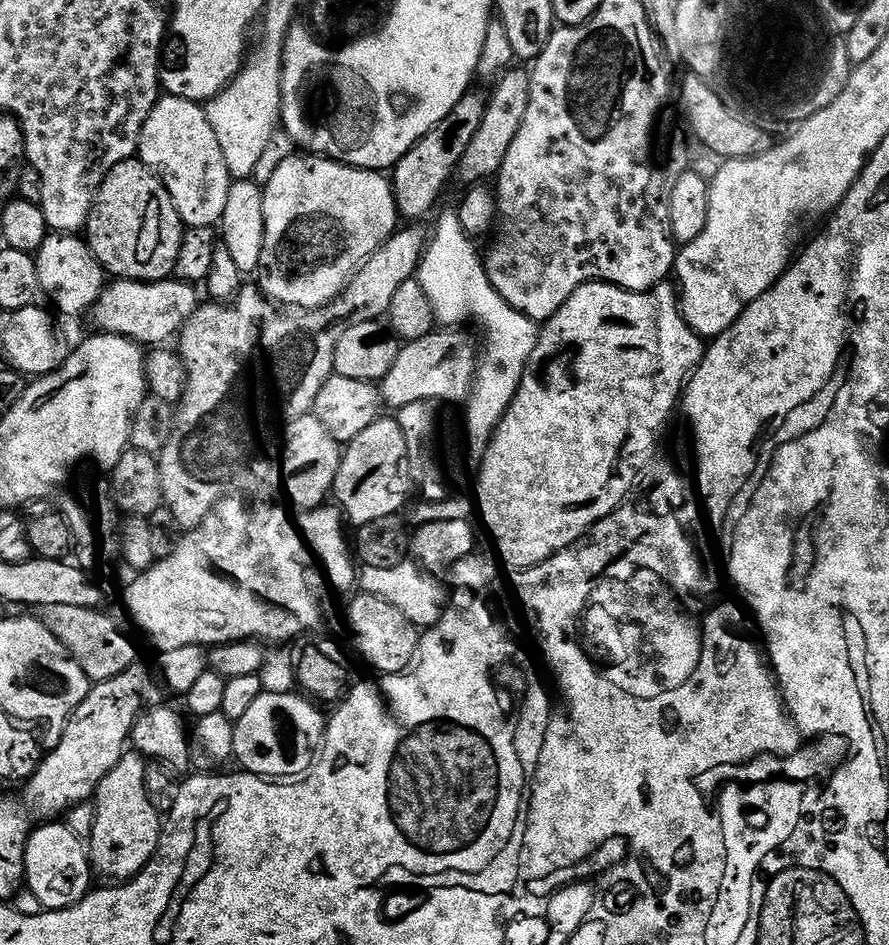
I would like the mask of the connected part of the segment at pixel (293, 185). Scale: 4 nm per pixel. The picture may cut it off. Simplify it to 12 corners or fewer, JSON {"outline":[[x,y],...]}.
{"outline":[[293,154],[263,181],[254,280],[329,304],[398,227],[391,179]]}

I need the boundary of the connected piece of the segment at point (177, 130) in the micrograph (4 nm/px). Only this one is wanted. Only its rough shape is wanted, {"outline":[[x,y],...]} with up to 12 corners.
{"outline":[[161,95],[138,158],[181,225],[212,226],[230,177],[197,101]]}

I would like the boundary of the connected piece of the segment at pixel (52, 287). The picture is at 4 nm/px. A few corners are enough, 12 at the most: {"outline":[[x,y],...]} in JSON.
{"outline":[[49,231],[34,255],[41,293],[87,313],[106,273],[87,239]]}

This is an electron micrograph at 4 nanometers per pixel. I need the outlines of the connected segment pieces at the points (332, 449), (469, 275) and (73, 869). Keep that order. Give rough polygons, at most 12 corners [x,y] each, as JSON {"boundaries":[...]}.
{"boundaries":[[[316,414],[284,429],[282,489],[321,507],[340,472],[342,440]],[[455,211],[414,279],[441,325],[484,331],[466,420],[488,434],[522,387],[538,324],[494,290]],[[60,820],[35,825],[24,881],[47,911],[92,882],[87,847]]]}

